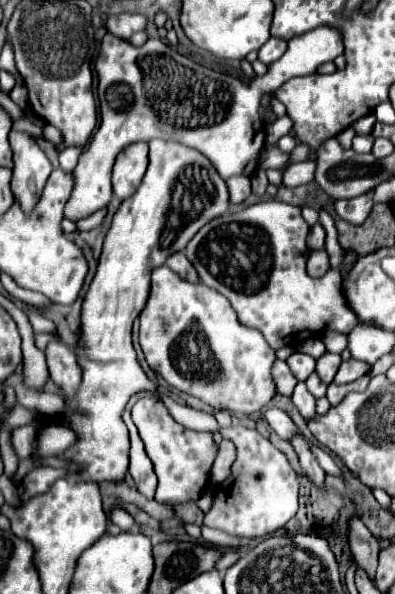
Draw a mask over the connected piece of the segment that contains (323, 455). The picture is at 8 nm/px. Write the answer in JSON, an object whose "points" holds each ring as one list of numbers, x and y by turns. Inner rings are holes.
{"points":[[308,443,308,445,310,445,310,449,312,449,316,461,320,463,320,467,322,467,326,473,330,473,330,475,338,475,338,477,340,477,340,469,338,469,336,463,332,461,332,457,330,457,326,451,322,451,318,445,312,445,312,443]]}

